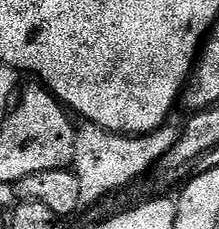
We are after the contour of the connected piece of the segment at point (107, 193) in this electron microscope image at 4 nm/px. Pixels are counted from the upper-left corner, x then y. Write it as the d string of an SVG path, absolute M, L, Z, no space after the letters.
M84 124L76 135L77 159L74 169L82 184L82 203L85 207L100 202L111 196L115 190L136 182L151 166L159 167L164 157L179 141L181 131L175 130L172 124L165 124L160 129L133 136L131 134L115 134L101 126Z

